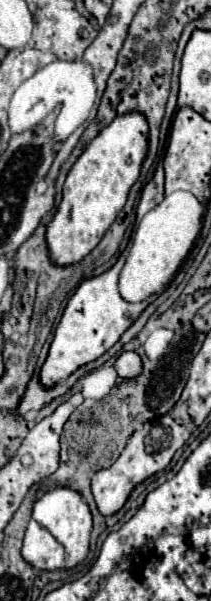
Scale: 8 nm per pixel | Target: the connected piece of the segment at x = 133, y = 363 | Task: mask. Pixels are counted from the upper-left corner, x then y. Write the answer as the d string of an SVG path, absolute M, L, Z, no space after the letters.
M121 352L121 356L115 360L115 370L121 378L135 378L143 370L139 354L137 352Z

